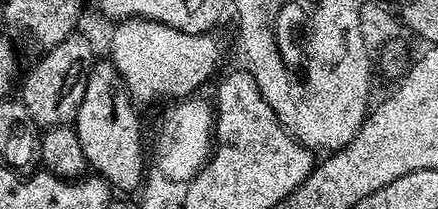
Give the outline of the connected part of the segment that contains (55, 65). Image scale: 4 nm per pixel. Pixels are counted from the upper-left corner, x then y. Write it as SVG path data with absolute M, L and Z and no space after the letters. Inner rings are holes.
M75 31L64 43L56 43L56 47L45 50L39 57L42 58L27 71L22 81L20 100L35 125L43 130L71 124L80 111L80 99L84 99L84 87L88 87L90 68L96 60L94 45L82 31Z

